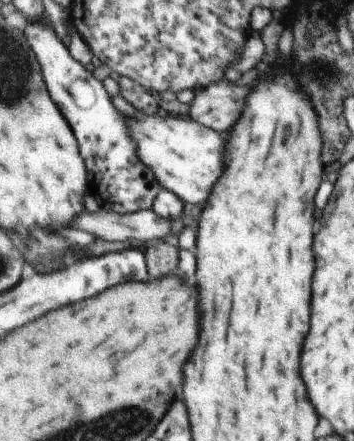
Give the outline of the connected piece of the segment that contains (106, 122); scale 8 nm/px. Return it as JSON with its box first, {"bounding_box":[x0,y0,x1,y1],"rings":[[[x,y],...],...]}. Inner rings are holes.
{"bounding_box":[24,18,163,215],"rings":[[[47,18],[28,21],[24,33],[40,62],[49,94],[63,111],[80,143],[80,153],[89,173],[88,193],[97,199],[100,208],[109,213],[127,215],[152,209],[163,189],[162,184],[153,169],[141,161],[128,120],[115,109],[105,83],[73,59],[67,45],[58,37]]]}

